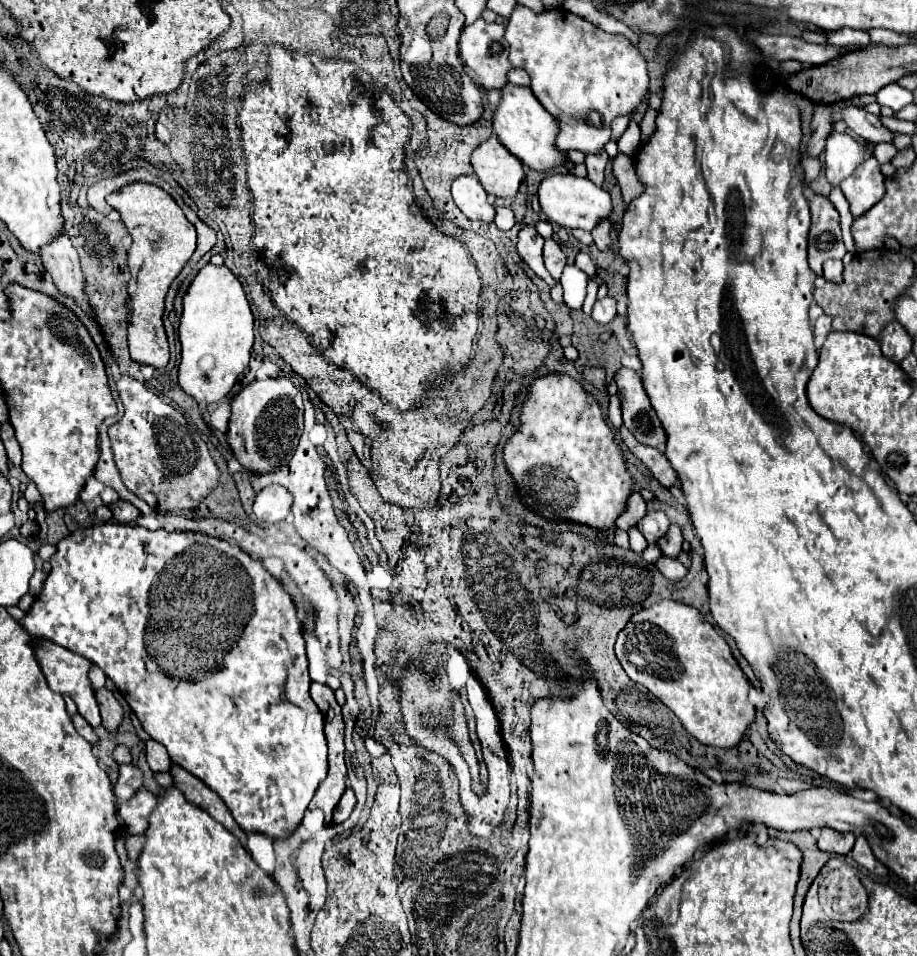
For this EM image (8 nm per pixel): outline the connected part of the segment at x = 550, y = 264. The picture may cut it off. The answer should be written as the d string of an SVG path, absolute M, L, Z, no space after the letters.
M549 238L549 240L545 242L543 258L545 258L545 268L549 270L549 274L551 274L555 280L559 280L561 270L563 270L563 266L565 266L565 254L561 252L561 246L559 246L557 240Z

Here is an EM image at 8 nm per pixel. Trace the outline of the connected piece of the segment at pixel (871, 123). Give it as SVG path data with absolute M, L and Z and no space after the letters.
M847 106L843 110L843 120L845 124L861 138L865 138L871 144L879 144L879 142L891 142L893 134L891 130L887 130L877 116L865 112L863 108L857 106Z

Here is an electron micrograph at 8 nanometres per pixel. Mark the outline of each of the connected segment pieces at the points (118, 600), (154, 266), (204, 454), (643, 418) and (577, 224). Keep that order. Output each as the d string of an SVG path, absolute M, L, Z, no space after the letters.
M99 524L75 530L57 544L57 554L51 558L53 568L43 584L43 590L35 596L31 610L21 620L21 626L25 626L31 636L47 638L97 664L115 682L117 690L123 692L145 732L167 748L173 762L195 774L213 792L217 792L245 832L261 832L273 840L283 840L301 824L303 812L307 810L319 782L327 776L327 740L323 734L323 714L309 696L311 678L307 674L303 630L297 620L297 610L291 596L261 566L261 562L223 540L209 536L203 538L195 532L151 532L147 528L129 524Z
M133 182L107 196L107 204L121 214L133 244L127 254L131 268L129 282L129 352L131 360L165 368L169 362L169 342L163 326L163 310L169 286L195 252L195 226L185 218L177 202L161 188L145 182Z
M121 376L117 390L125 406L125 416L109 428L109 438L115 466L127 490L145 500L157 512L197 508L219 480L219 470L207 444L195 428L187 426L179 410L147 390L143 382L131 376Z
M621 368L621 370L617 370L613 380L617 384L617 396L621 398L623 424L633 432L633 436L641 444L663 450L667 438L665 438L661 422L643 390L641 376L635 370Z
M553 174L543 178L539 184L539 204L541 212L555 224L563 228L583 228L593 230L593 226L611 214L611 198L609 192L601 190L597 184L587 178L577 178L575 174Z

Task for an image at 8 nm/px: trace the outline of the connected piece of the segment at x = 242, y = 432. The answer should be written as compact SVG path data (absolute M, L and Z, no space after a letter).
M267 378L247 384L231 402L231 418L227 440L241 462L253 474L277 472L297 450L297 438L303 430L303 402L299 388L287 378Z

